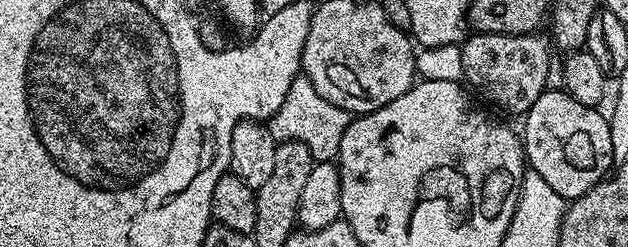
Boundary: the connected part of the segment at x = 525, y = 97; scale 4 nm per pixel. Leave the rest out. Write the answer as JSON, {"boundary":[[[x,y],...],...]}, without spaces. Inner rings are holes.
{"boundary":[[[473,33],[460,44],[463,59],[463,79],[474,92],[490,99],[497,107],[517,117],[535,105],[541,96],[543,85],[549,79],[548,42],[540,39],[540,34],[532,35],[483,35]]]}

